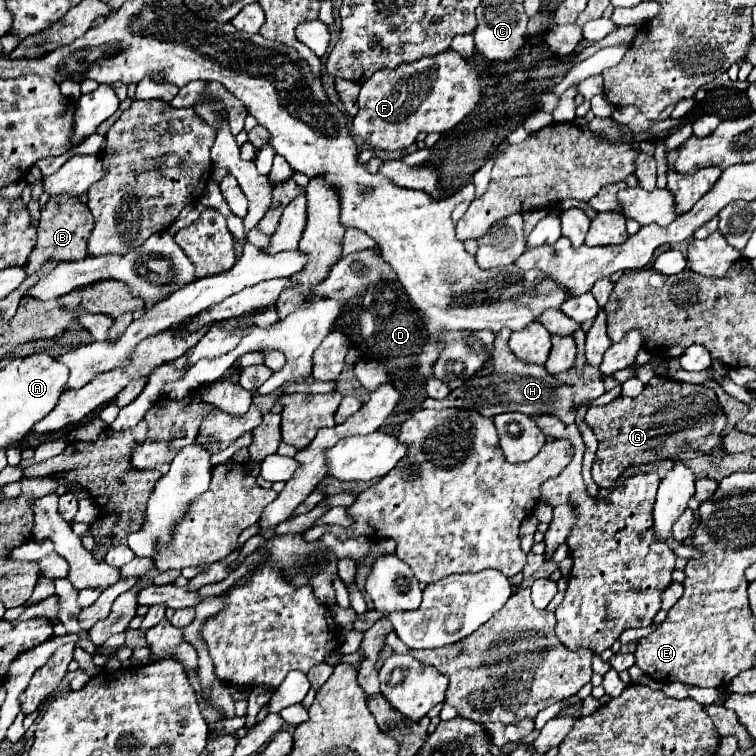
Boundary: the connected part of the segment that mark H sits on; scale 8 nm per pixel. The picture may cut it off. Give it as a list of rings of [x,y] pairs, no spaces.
[[[501,329],[501,333],[495,335],[495,345],[491,359],[473,375],[465,385],[459,389],[453,389],[445,399],[425,399],[423,407],[429,409],[445,409],[445,407],[461,407],[461,409],[475,409],[481,415],[493,417],[505,411],[519,411],[519,413],[549,413],[559,417],[563,423],[575,421],[575,409],[573,409],[573,389],[559,383],[553,375],[545,371],[541,365],[527,365],[511,353],[507,341],[511,331]]]

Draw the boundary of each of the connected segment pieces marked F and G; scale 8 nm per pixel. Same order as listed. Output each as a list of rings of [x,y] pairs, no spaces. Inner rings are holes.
[[[453,49],[437,53],[433,57],[423,57],[411,63],[403,63],[393,71],[377,71],[371,79],[361,84],[359,93],[359,113],[351,123],[351,135],[365,147],[383,149],[383,151],[401,151],[415,143],[421,131],[425,133],[443,133],[459,125],[479,103],[481,85],[473,61],[463,59]]]
[[[653,377],[639,397],[617,397],[609,405],[589,407],[585,423],[599,439],[597,459],[593,463],[593,479],[599,487],[613,487],[617,477],[629,467],[653,465],[659,459],[671,457],[685,443],[697,439],[697,449],[719,461],[725,451],[721,447],[721,431],[725,429],[725,413],[717,405],[713,389]],[[701,431],[701,437],[699,433]],[[701,439],[701,445],[699,445]]]

